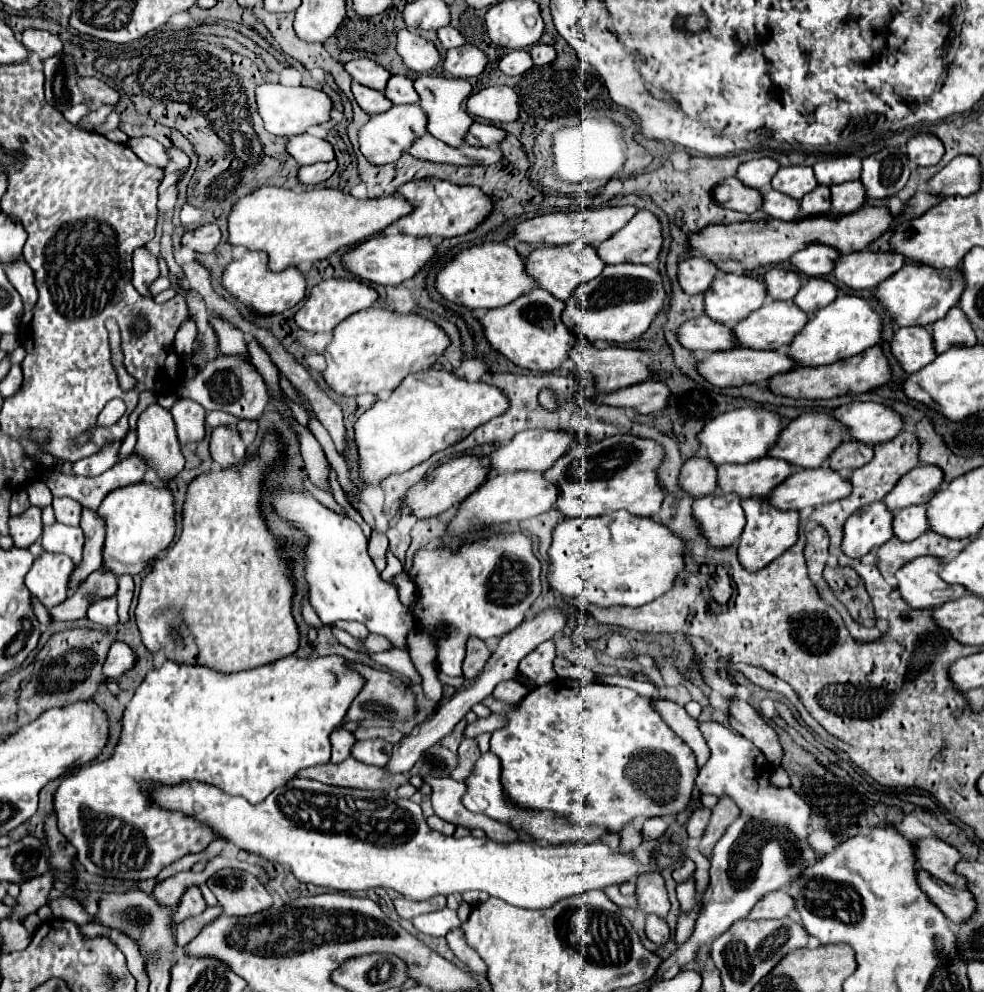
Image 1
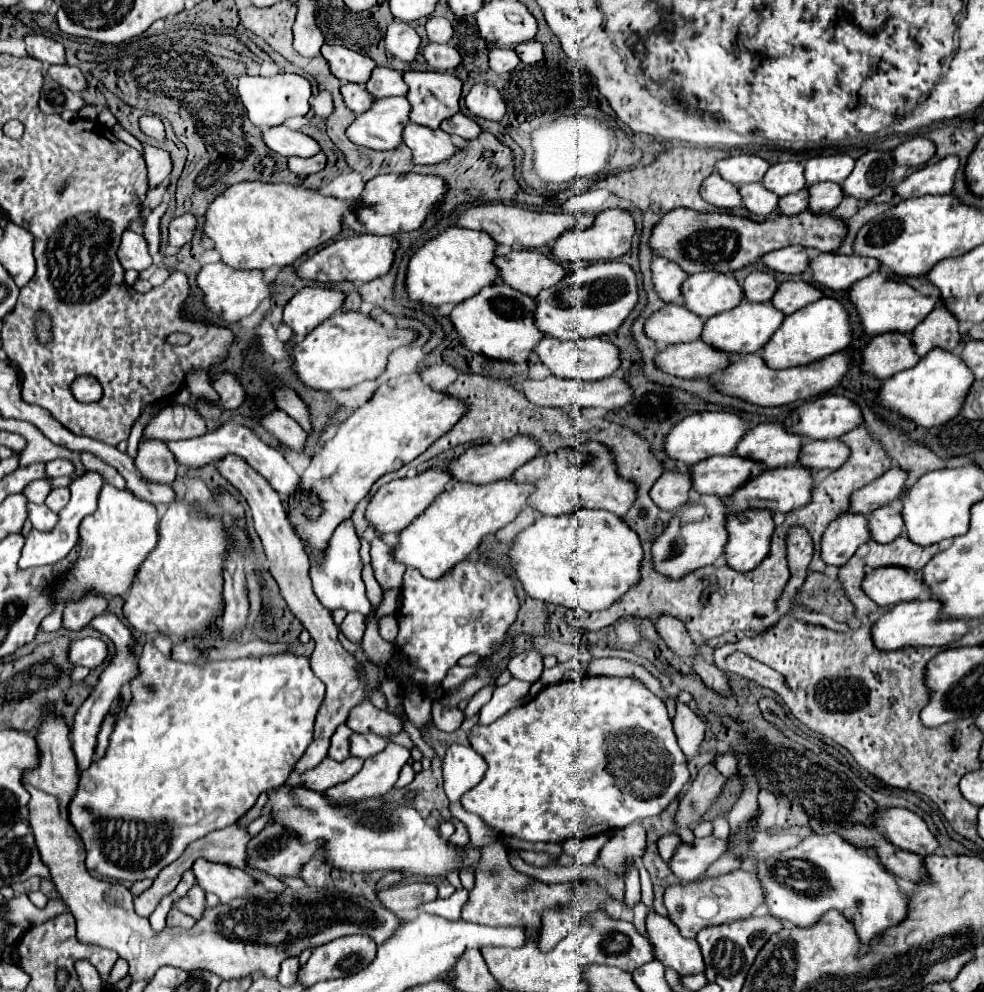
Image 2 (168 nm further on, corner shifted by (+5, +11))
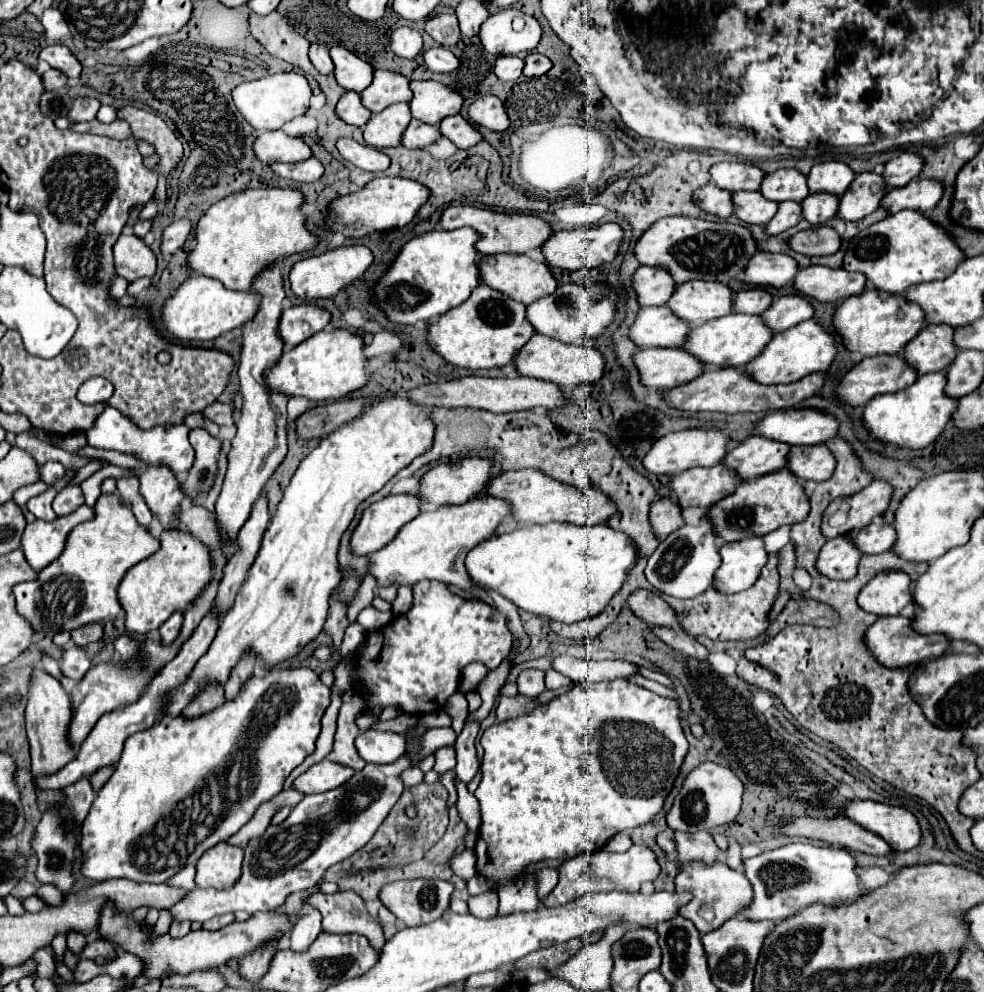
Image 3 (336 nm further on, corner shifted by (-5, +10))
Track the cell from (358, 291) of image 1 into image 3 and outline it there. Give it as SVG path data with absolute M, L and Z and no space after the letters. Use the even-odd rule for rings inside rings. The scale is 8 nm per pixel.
M314 303L292 305L284 309L280 319L280 337L286 345L298 345L330 325L332 313Z

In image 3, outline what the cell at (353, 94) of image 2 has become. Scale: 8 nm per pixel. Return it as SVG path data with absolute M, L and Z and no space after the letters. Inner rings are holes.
M346 91L346 95L338 101L336 105L336 115L350 123L350 125L356 125L356 127L362 127L368 123L370 119L370 111L362 105L362 99L360 99L360 93L354 93L354 91Z

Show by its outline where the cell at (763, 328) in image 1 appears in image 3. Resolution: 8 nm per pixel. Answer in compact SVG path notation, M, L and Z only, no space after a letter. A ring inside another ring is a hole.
M730 313L722 319L712 319L710 323L704 323L700 327L694 327L688 335L688 341L684 345L686 351L690 351L696 359L702 359L706 365L726 365L726 367L742 367L750 363L750 359L758 357L762 353L762 347L770 341L774 331L762 321L760 315L748 315L748 313Z

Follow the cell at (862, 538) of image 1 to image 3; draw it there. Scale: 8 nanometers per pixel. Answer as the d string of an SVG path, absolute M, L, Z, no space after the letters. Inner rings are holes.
M850 535L828 539L820 551L816 567L830 579L852 579L862 553Z

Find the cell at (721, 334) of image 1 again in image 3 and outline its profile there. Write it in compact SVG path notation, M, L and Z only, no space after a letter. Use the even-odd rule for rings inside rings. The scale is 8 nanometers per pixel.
M668 305L642 307L634 327L632 341L640 347L682 347L690 335L690 323L676 317Z

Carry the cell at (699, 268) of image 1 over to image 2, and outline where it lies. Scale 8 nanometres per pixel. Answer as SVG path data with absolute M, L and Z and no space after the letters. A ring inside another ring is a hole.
M654 258L650 270L654 292L658 294L658 298L676 304L680 300L680 284L688 278L688 274L678 264L666 258Z

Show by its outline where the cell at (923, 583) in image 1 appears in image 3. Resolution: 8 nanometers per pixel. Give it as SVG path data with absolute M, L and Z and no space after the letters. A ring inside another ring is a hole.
M882 571L858 595L858 605L874 615L900 615L914 603L910 577L902 571Z

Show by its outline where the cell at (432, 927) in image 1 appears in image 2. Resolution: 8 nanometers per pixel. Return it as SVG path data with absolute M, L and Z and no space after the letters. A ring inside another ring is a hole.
M458 888L450 898L436 898L432 902L426 902L424 906L420 906L420 910L428 912L428 914L442 916L442 918L448 918L448 920L458 920L462 908L468 902L468 898L470 898L470 890L468 888Z

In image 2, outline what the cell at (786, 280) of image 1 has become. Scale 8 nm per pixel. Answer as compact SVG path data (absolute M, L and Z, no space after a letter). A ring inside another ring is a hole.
M764 270L764 272L752 272L744 280L744 298L748 302L770 302L772 294L778 288L778 282L774 280L774 274Z

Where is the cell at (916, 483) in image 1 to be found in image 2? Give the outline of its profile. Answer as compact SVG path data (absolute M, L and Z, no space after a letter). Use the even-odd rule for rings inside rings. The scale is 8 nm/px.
M890 468L884 476L870 482L868 486L856 490L850 498L848 512L850 514L870 514L882 506L888 506L896 498L902 496L902 486L906 482L906 472L900 468Z

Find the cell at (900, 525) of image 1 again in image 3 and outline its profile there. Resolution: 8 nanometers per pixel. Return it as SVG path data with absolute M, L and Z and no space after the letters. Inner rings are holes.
M886 521L870 523L868 527L860 529L854 539L858 541L858 549L862 553L874 555L874 553L884 553L886 549L892 549L896 541L896 531L894 531L894 525Z

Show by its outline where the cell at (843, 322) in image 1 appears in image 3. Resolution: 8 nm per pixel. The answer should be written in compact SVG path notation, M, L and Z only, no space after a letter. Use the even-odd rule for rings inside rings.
M812 317L812 319L802 321L802 323L786 329L786 331L774 333L772 341L766 345L762 355L758 355L756 359L752 359L746 365L746 371L756 381L760 381L764 385L794 383L794 381L806 377L806 375L810 375L810 373L826 371L830 367L830 363L834 361L836 353L838 353L838 349L836 349L836 343L834 343L834 333Z

